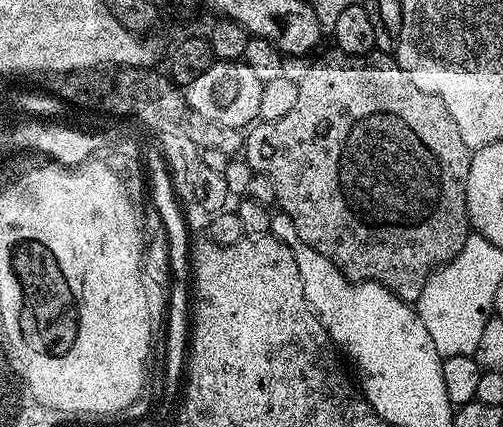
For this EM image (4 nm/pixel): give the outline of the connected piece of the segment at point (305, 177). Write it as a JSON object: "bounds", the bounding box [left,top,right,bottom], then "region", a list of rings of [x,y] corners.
{"bounds":[242,54,473,304],"region":[[[335,54],[328,55],[317,63],[307,64],[304,75],[296,83],[296,100],[290,108],[290,113],[286,113],[286,117],[273,123],[257,122],[247,132],[242,158],[245,163],[252,166],[255,174],[265,175],[270,177],[270,181],[274,181],[276,203],[288,214],[288,219],[296,230],[295,238],[299,242],[310,245],[310,249],[314,249],[334,266],[339,267],[347,279],[380,283],[405,303],[415,304],[428,278],[439,267],[458,257],[458,253],[462,253],[462,245],[466,245],[468,240],[470,224],[466,205],[466,185],[470,177],[473,148],[468,147],[466,141],[462,141],[462,133],[458,133],[458,125],[454,125],[454,117],[450,117],[450,109],[446,109],[446,105],[438,97],[430,93],[422,93],[422,89],[418,89],[418,85],[410,81],[406,69],[399,67],[391,54]]]}

